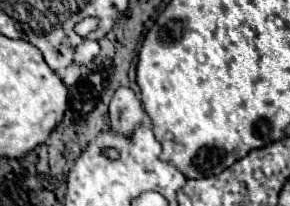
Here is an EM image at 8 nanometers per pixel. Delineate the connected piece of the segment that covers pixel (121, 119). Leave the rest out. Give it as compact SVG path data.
M119 87L117 103L109 103L109 127L113 133L123 137L131 137L135 127L141 125L145 111L141 101L129 87Z

